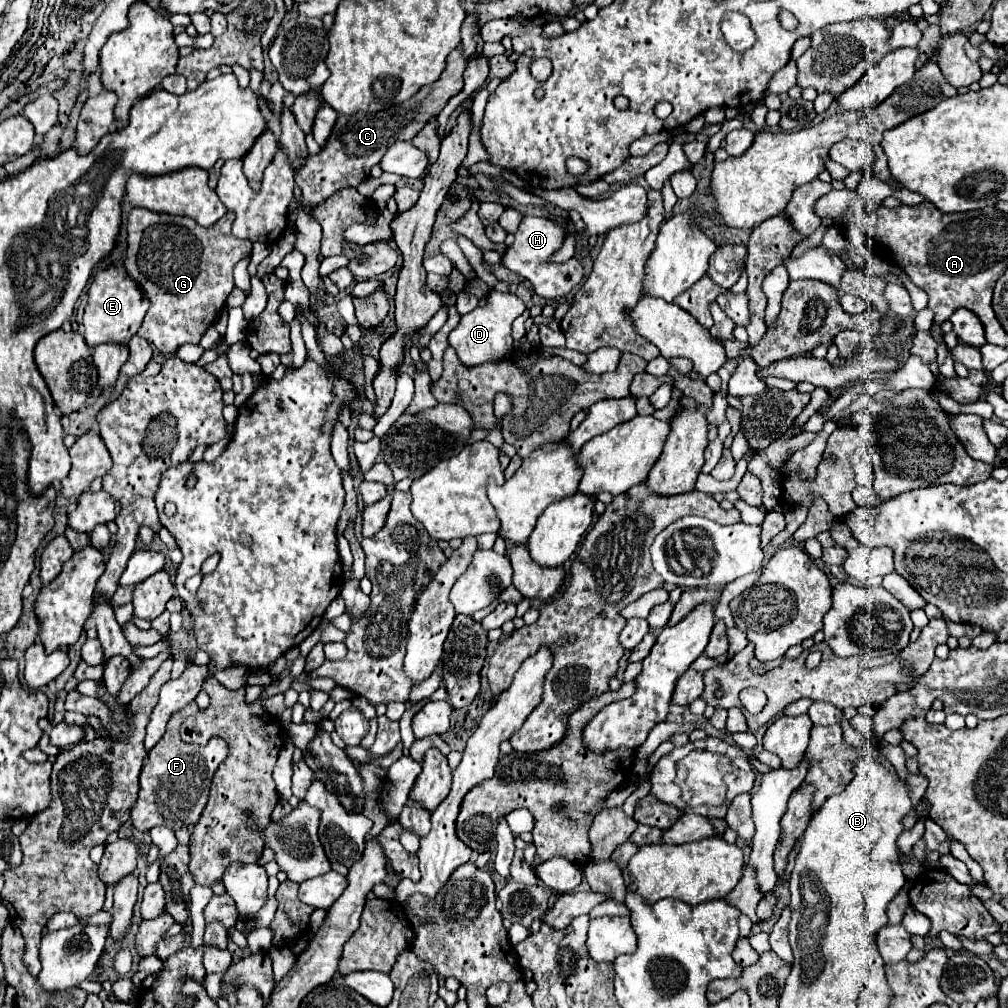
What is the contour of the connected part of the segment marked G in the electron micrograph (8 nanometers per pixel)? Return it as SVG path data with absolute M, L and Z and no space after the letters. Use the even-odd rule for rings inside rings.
M133 209L129 213L125 271L137 285L141 285L141 291L151 301L151 307L137 335L147 339L161 353L173 355L175 349L183 343L199 343L205 331L215 323L223 305L227 303L227 297L235 287L233 267L241 259L251 257L251 241L241 241L233 237L231 233L233 221L235 221L233 213L227 211L225 217L217 221L217 225L211 225L211 229L205 229L189 217L169 217L161 213L149 213L147 209Z

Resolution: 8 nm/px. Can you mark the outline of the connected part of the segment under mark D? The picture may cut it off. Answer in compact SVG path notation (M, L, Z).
M491 291L485 307L477 307L471 313L461 317L459 325L449 333L449 345L457 351L459 361L467 367L509 359L513 353L511 323L523 311L525 311L525 303L517 295L503 293L503 291Z

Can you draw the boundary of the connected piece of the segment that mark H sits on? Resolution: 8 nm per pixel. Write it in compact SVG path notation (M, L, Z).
M523 217L515 233L515 243L507 249L507 255L503 257L503 267L527 279L535 287L535 293L545 299L567 297L583 281L585 273L583 273L583 263L577 255L565 263L549 261L563 247L565 239L567 239L567 229L563 223L547 217Z

